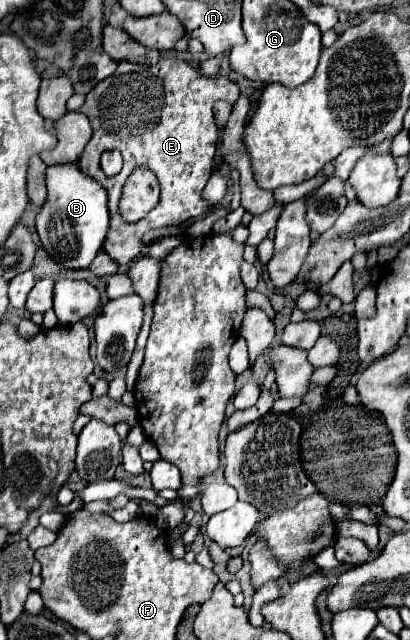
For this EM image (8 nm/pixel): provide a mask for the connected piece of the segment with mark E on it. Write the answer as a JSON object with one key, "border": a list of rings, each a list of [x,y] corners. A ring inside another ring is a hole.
{"border":[[[164,57],[164,59],[160,59],[160,61],[158,61],[156,65],[152,65],[152,67],[146,67],[146,65],[138,65],[138,63],[128,63],[128,61],[122,61],[122,63],[118,63],[118,69],[116,69],[116,73],[114,73],[114,75],[110,75],[110,79],[104,79],[102,83],[98,83],[98,85],[96,85],[96,87],[94,87],[94,89],[92,89],[92,91],[90,91],[90,93],[86,95],[86,103],[82,105],[82,109],[80,109],[80,111],[82,111],[82,113],[84,113],[84,115],[86,115],[88,119],[90,119],[90,123],[92,123],[92,131],[94,131],[94,133],[92,133],[92,139],[90,139],[90,143],[88,143],[86,147],[84,147],[84,151],[82,151],[82,155],[80,155],[80,161],[78,161],[78,165],[80,165],[80,169],[82,169],[82,171],[84,171],[86,175],[90,175],[90,177],[94,177],[96,181],[100,181],[100,183],[102,183],[102,187],[104,187],[104,189],[108,191],[108,209],[110,209],[110,231],[108,231],[108,235],[106,235],[106,243],[104,243],[104,251],[106,251],[106,253],[108,253],[108,255],[110,255],[110,257],[112,257],[112,259],[114,259],[116,263],[120,263],[120,265],[128,265],[128,263],[132,263],[134,259],[138,259],[138,257],[142,257],[142,255],[144,255],[144,251],[146,251],[146,249],[142,247],[142,235],[144,235],[146,231],[150,231],[150,229],[156,229],[156,227],[170,227],[170,225],[180,225],[180,223],[186,223],[186,221],[192,221],[192,219],[198,219],[198,217],[202,217],[204,213],[208,213],[208,211],[212,209],[212,205],[208,205],[208,203],[206,203],[206,201],[202,199],[202,189],[204,189],[204,185],[206,185],[206,183],[208,183],[208,179],[210,179],[210,169],[212,169],[212,159],[214,159],[214,153],[216,153],[216,143],[218,143],[218,139],[220,139],[220,129],[218,129],[218,125],[216,125],[216,119],[214,119],[214,103],[216,103],[216,101],[220,101],[220,99],[226,99],[226,101],[232,101],[232,99],[238,99],[238,97],[240,97],[240,89],[238,89],[238,85],[236,85],[234,81],[230,81],[228,77],[202,77],[202,75],[200,75],[200,73],[198,73],[198,71],[196,71],[196,69],[194,69],[192,65],[188,65],[186,61],[180,61],[180,59],[174,59],[174,57]],[[142,71],[148,71],[148,73],[150,73],[150,79],[148,79],[148,77],[144,79],[144,77],[142,77]],[[138,83],[142,83],[142,87],[140,87],[140,89],[136,87]],[[146,95],[150,97],[150,101],[148,101],[148,105],[152,105],[152,107],[148,107],[148,105],[146,105],[144,109],[148,109],[148,111],[138,111],[138,109],[140,109],[140,103],[142,103],[142,101],[146,101]],[[110,149],[116,149],[116,151],[120,151],[120,153],[122,153],[122,159],[124,159],[124,165],[122,165],[122,171],[120,171],[118,175],[114,175],[114,177],[106,177],[106,175],[104,175],[104,171],[100,169],[100,155],[102,155],[104,151],[110,151]],[[138,165],[146,165],[148,169],[152,169],[152,171],[156,173],[156,177],[158,177],[158,181],[160,181],[160,189],[162,189],[162,195],[160,195],[160,203],[158,203],[158,205],[154,207],[154,211],[150,211],[150,213],[148,213],[148,215],[146,215],[146,217],[144,217],[142,221],[138,221],[138,223],[122,223],[122,217],[120,217],[120,213],[118,213],[118,201],[120,201],[120,189],[122,189],[122,185],[124,185],[124,181],[126,181],[126,177],[130,175],[130,171],[132,171],[134,167],[138,167]]]}

